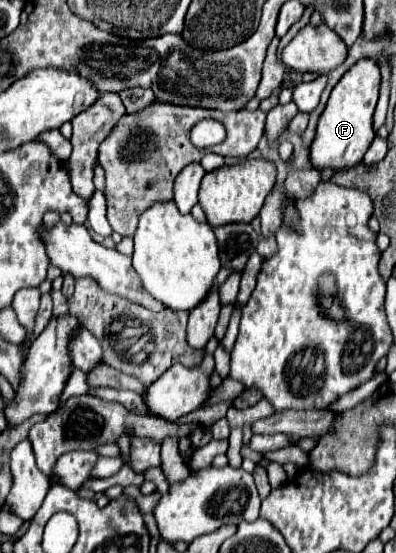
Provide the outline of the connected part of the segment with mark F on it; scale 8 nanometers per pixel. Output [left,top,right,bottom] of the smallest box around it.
[310,59,380,171]

